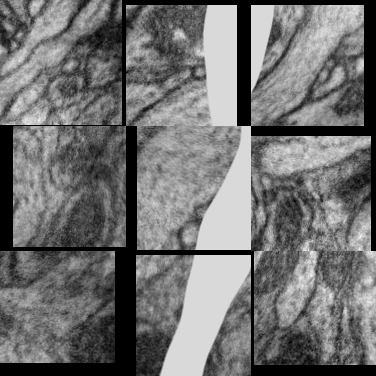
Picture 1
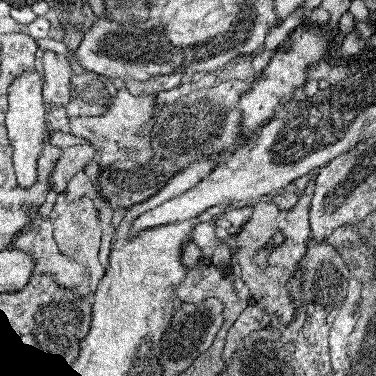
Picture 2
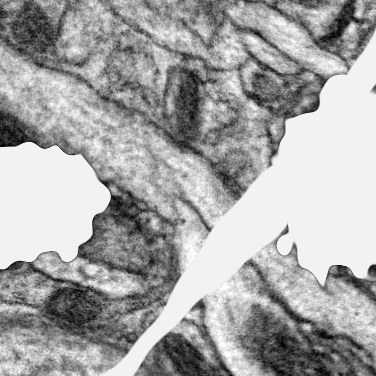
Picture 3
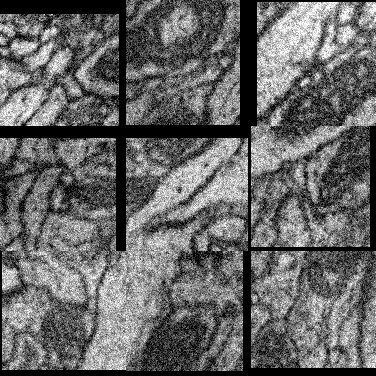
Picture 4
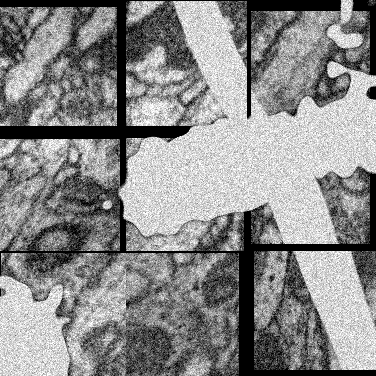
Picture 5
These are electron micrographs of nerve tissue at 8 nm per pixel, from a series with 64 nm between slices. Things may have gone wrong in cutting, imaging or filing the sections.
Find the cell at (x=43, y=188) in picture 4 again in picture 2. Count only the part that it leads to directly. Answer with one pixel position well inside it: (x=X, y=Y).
(x=75, y=158)

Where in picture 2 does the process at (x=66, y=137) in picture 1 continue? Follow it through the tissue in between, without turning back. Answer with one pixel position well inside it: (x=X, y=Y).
(x=82, y=185)

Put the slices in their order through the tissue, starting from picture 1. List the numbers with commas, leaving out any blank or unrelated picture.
1, 5, 3, 4, 2

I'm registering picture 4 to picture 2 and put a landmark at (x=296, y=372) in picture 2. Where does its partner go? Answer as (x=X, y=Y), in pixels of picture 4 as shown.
(x=297, y=360)

